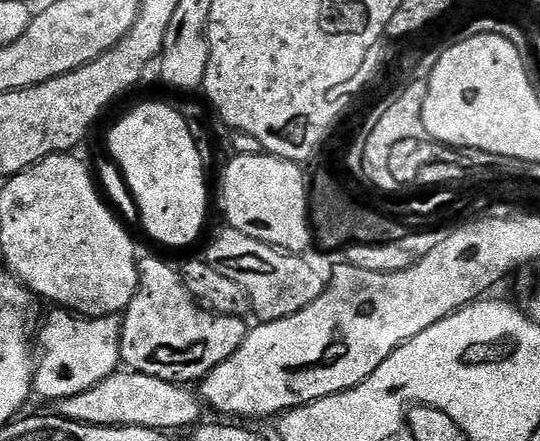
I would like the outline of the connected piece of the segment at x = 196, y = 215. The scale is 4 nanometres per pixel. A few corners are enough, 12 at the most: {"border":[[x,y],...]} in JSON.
{"border":[[145,102],[114,124],[109,154],[139,222],[191,245],[209,214],[189,118]]}

